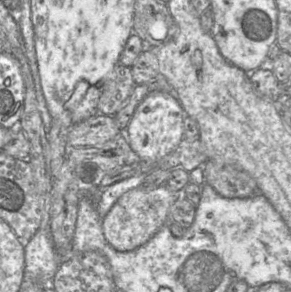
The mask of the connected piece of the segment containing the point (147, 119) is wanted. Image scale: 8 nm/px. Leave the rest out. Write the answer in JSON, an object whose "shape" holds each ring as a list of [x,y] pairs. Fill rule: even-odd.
{"shape":[[[153,91],[137,106],[124,133],[132,150],[144,162],[155,162],[171,153],[184,139],[186,113],[172,93]]]}

